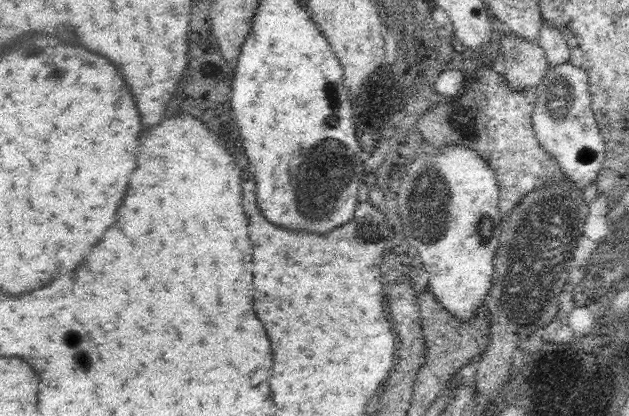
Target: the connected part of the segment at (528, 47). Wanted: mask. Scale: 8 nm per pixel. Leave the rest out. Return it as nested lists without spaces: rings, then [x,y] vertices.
[[[502,32],[500,44],[506,67],[505,79],[510,88],[516,91],[536,89],[549,68],[549,61],[538,41]]]

